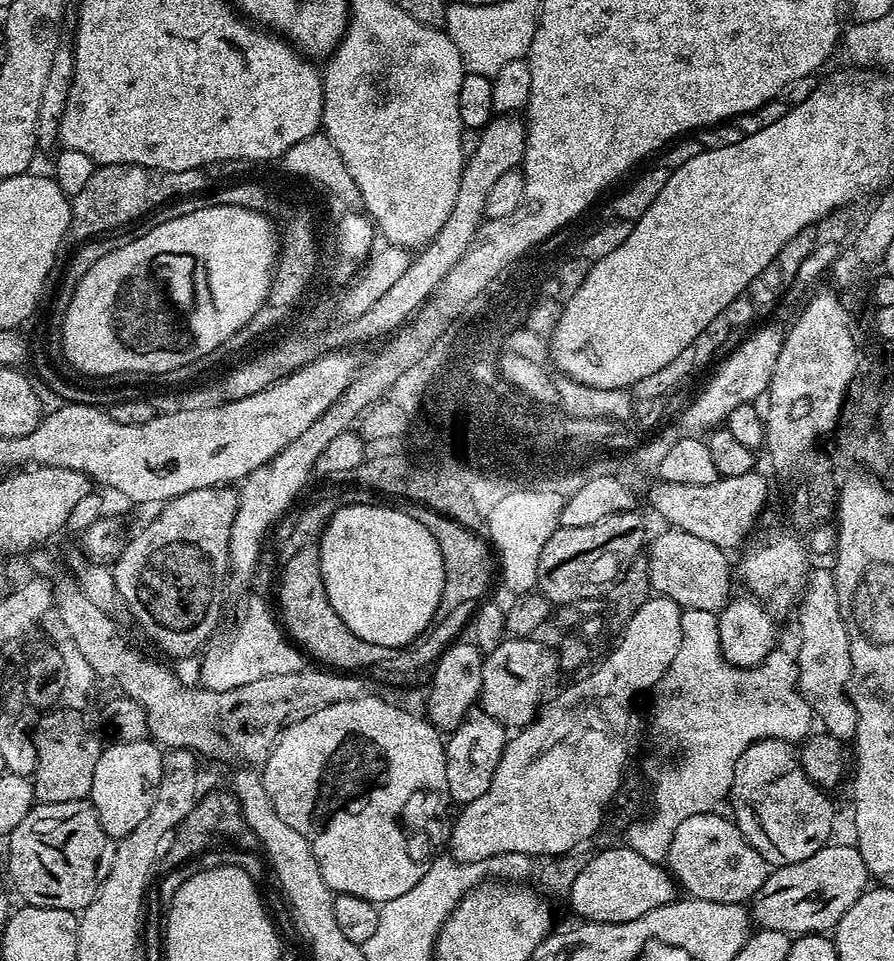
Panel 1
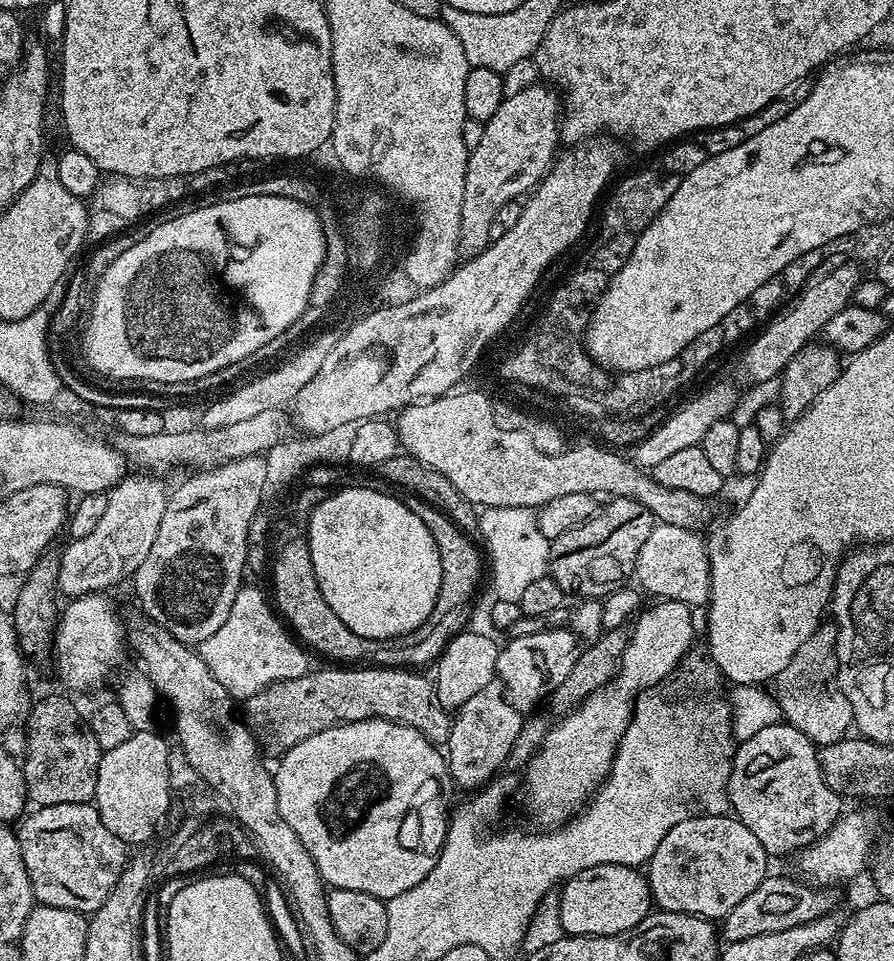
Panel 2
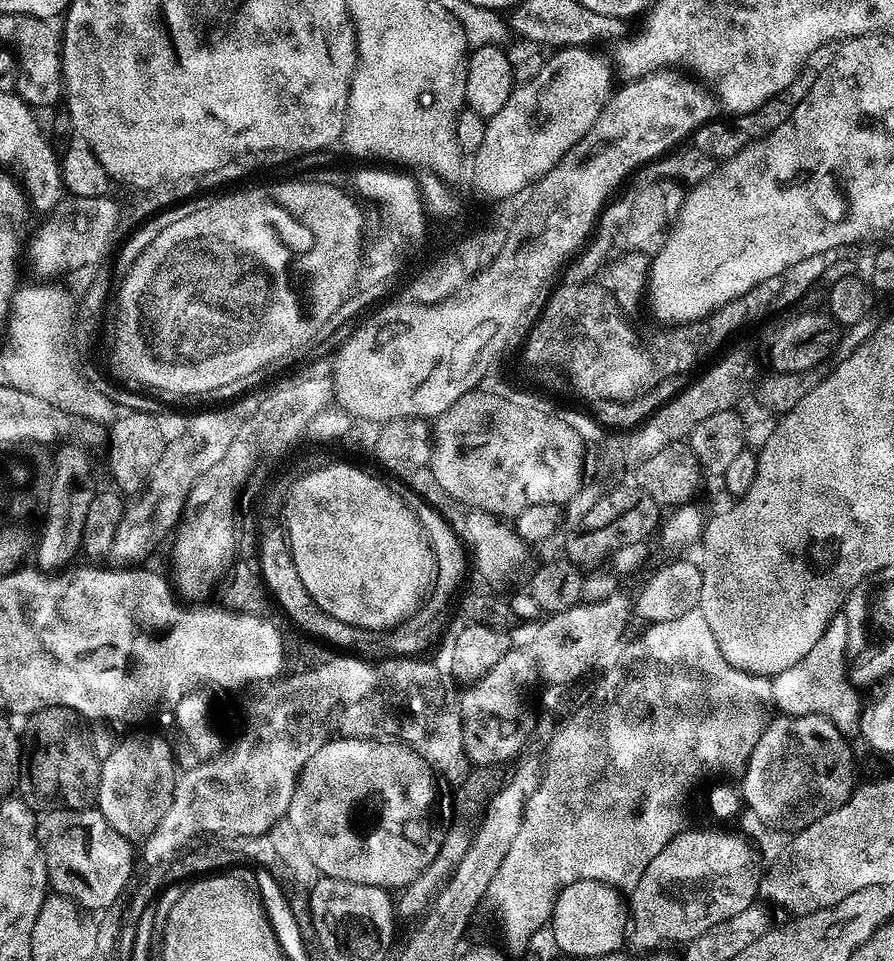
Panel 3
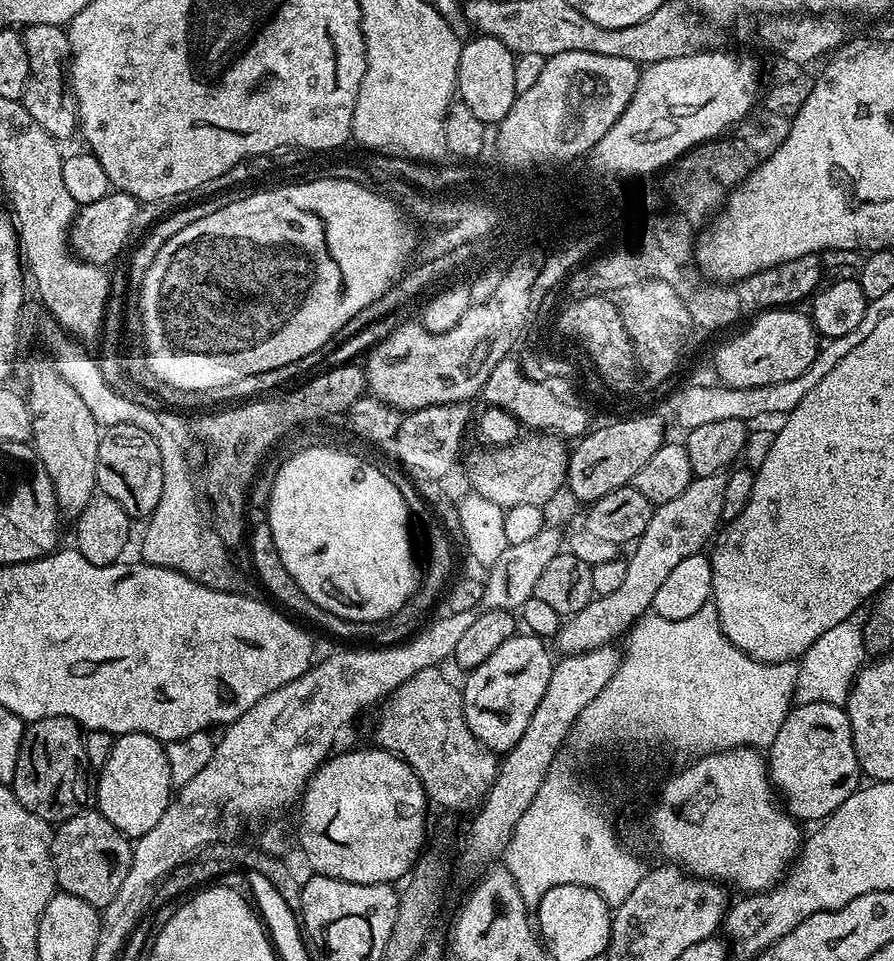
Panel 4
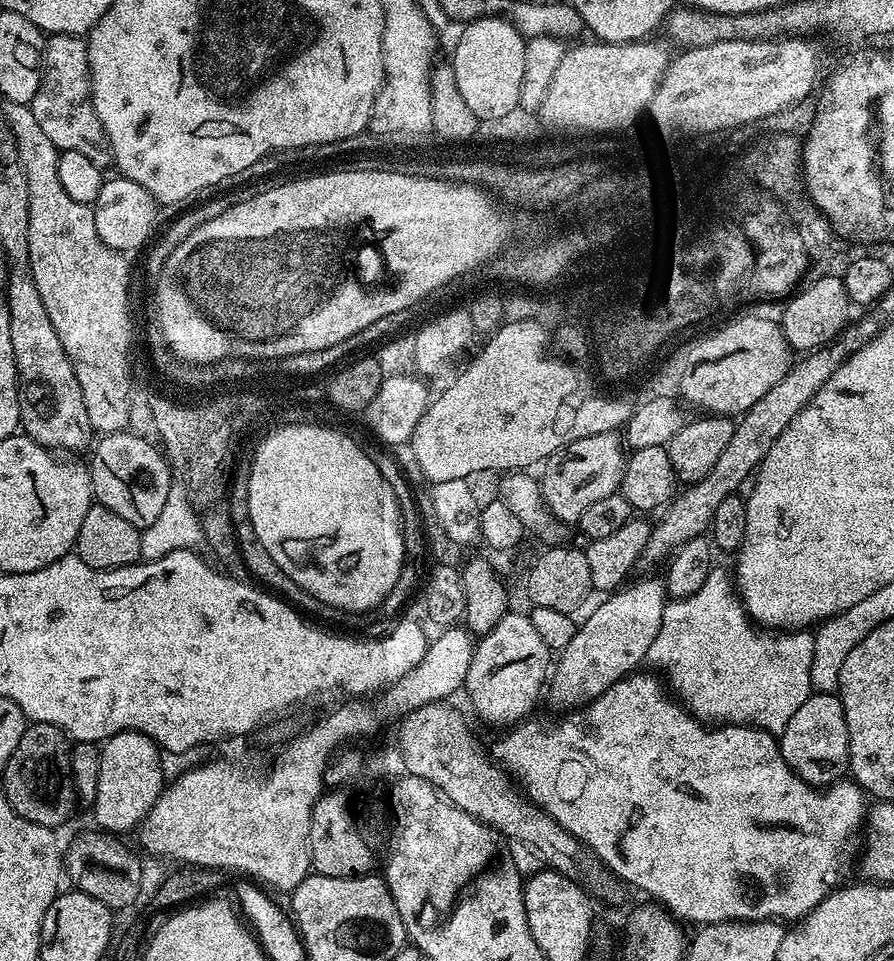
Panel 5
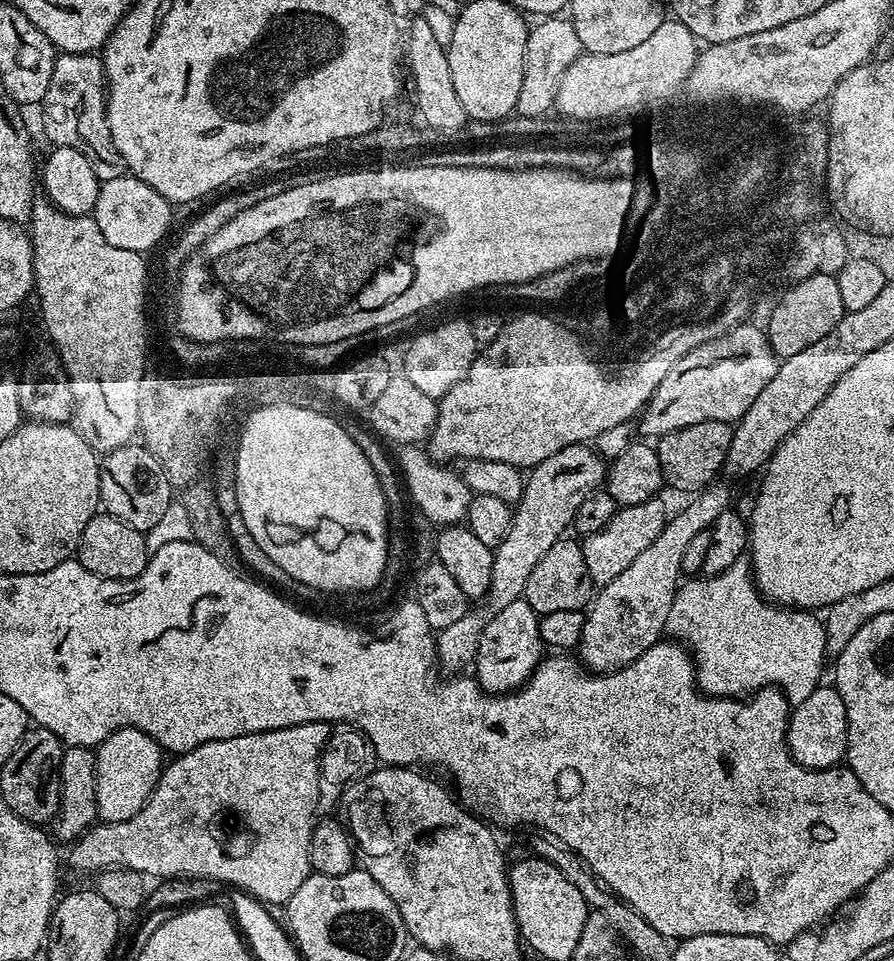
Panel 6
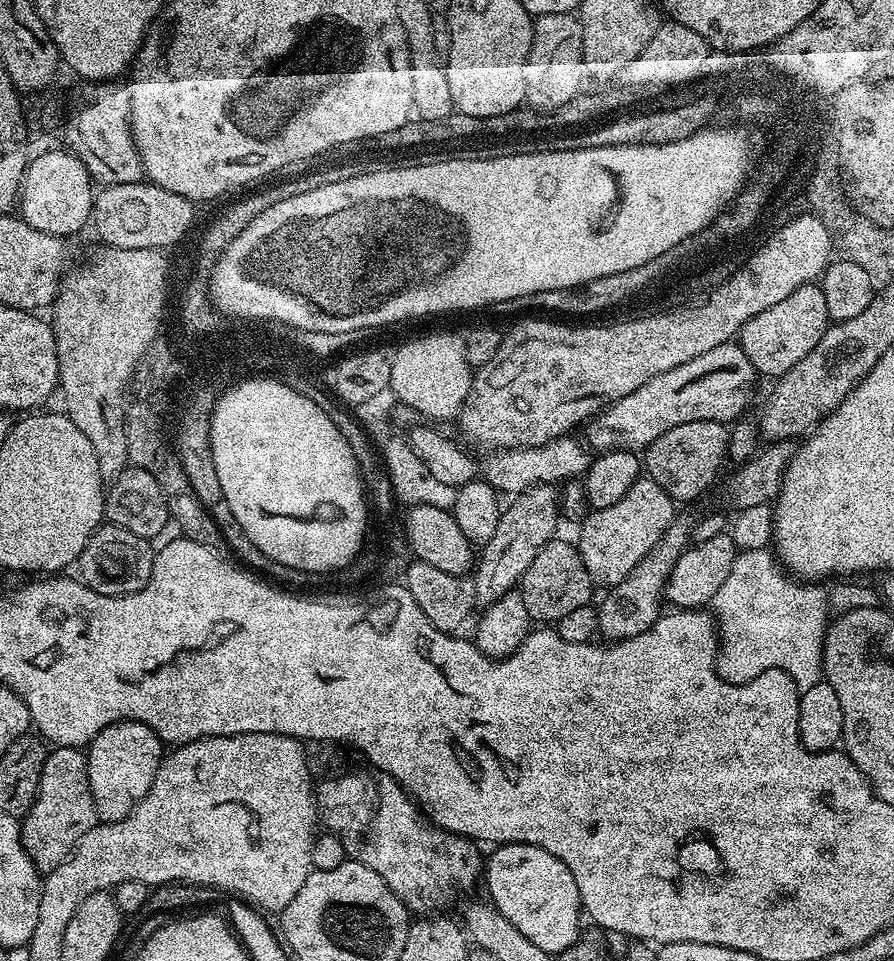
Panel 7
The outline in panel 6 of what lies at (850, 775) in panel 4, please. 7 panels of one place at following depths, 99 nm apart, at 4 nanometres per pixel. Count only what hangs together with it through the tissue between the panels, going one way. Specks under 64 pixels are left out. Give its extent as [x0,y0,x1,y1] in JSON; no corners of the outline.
[788,687,848,770]

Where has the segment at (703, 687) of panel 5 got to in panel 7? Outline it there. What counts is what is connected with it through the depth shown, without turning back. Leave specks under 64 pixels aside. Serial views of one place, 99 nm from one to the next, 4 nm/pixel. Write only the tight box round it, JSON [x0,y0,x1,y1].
[710,548,830,690]

